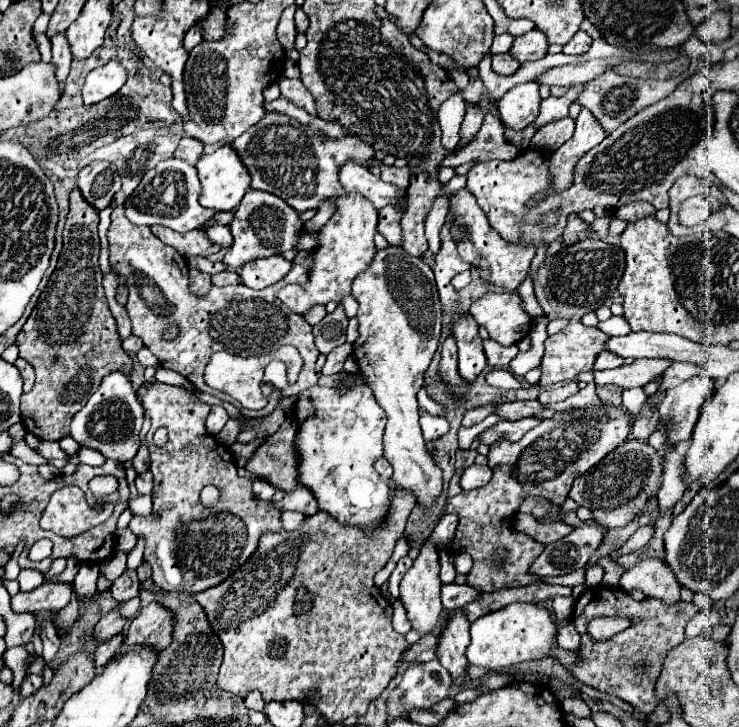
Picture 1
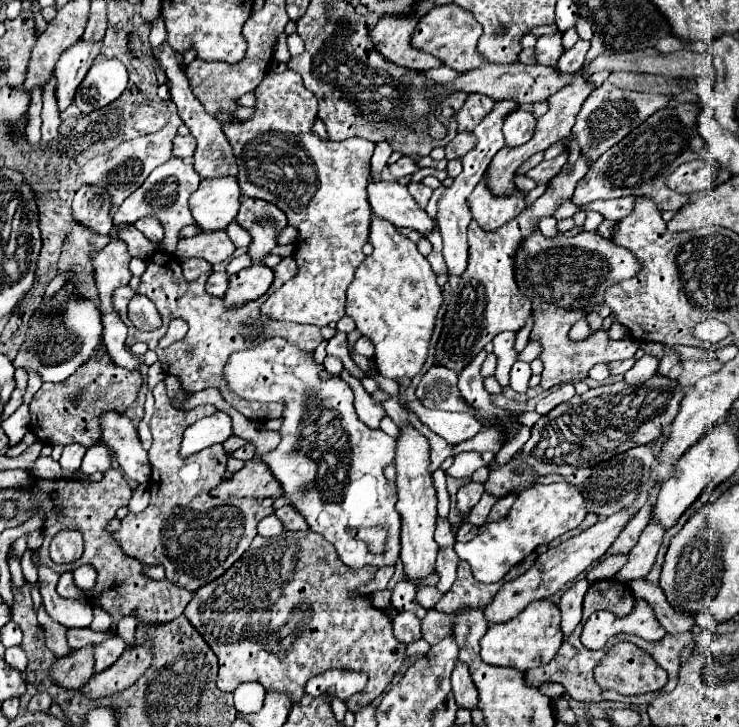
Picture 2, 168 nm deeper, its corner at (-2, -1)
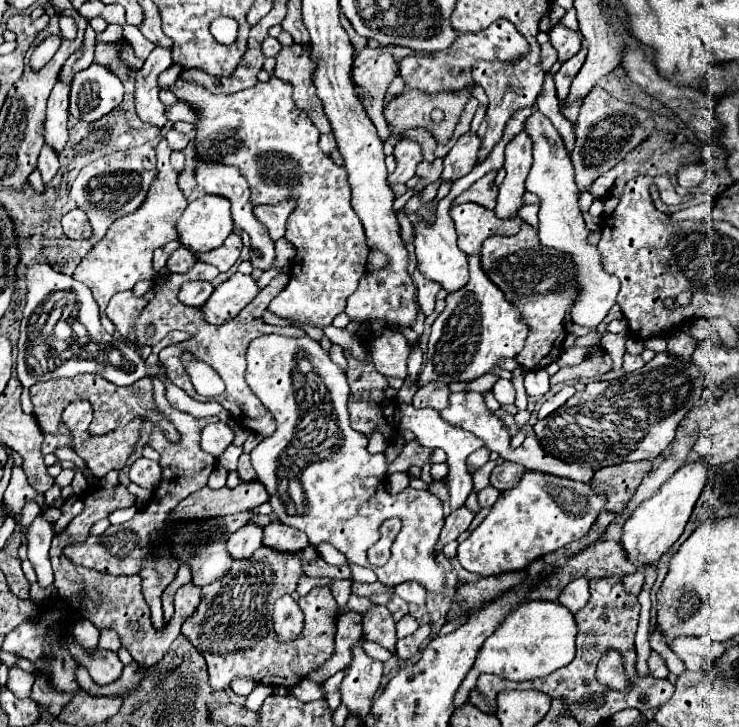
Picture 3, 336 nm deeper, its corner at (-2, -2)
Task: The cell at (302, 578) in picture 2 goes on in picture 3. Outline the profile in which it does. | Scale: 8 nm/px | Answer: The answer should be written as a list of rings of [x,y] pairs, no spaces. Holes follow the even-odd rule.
[[[261,546],[255,550],[255,554],[247,560],[235,560],[229,574],[215,580],[213,584],[203,588],[201,594],[201,606],[197,612],[183,624],[181,634],[205,656],[207,668],[209,668],[209,684],[213,690],[227,690],[229,682],[237,676],[243,678],[253,678],[255,682],[267,684],[267,686],[283,686],[283,688],[293,688],[297,682],[307,678],[309,672],[317,670],[325,660],[333,656],[333,642],[335,642],[335,612],[337,612],[337,602],[331,596],[329,588],[315,588],[307,596],[299,598],[301,610],[305,614],[305,628],[299,634],[297,640],[283,644],[277,640],[273,632],[273,622],[269,620],[271,614],[269,610],[273,608],[275,600],[285,594],[293,594],[301,572],[301,564],[305,560],[317,560],[317,552],[313,546],[307,546],[299,554],[283,554],[275,552],[271,548]]]

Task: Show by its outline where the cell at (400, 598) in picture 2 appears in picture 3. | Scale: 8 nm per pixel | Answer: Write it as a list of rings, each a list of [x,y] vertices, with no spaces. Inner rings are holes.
[[[405,616],[405,618],[401,618],[401,620],[397,622],[397,636],[399,636],[399,638],[409,636],[409,634],[413,634],[417,628],[419,628],[419,624],[417,624],[411,616]]]

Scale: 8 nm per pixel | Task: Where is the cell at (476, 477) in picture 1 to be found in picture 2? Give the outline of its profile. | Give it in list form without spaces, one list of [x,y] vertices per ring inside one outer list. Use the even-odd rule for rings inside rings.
[[[467,481],[459,493],[457,493],[457,509],[461,513],[461,519],[469,515],[471,507],[481,499],[481,495],[485,493],[485,485],[483,483],[475,483],[475,481]]]

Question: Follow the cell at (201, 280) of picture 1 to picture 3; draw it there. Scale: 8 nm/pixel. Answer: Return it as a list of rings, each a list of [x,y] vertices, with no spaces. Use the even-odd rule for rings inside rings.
[[[181,246],[181,248],[177,248],[177,250],[169,256],[169,260],[167,260],[167,268],[169,268],[169,272],[183,274],[183,272],[187,272],[189,268],[193,268],[195,262],[197,262],[197,258],[195,258],[189,250],[185,250],[185,248]]]

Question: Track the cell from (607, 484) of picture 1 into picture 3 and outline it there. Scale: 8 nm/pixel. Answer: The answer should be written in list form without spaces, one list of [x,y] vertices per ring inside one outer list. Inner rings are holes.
[[[651,460],[623,462],[611,468],[599,468],[595,472],[591,488],[609,498],[607,500],[609,512],[621,512],[627,506],[629,498],[635,494],[643,476],[649,474],[651,470],[653,470]]]

